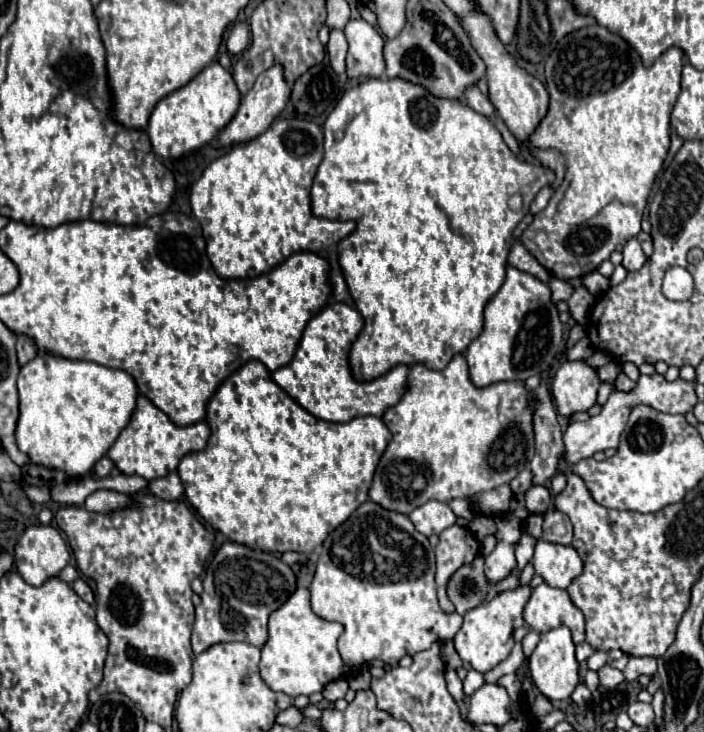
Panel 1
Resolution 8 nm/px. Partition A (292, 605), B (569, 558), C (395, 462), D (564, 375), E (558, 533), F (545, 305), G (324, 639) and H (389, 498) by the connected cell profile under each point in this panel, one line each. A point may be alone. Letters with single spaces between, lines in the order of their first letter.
A G
B
C H
D
E
F

